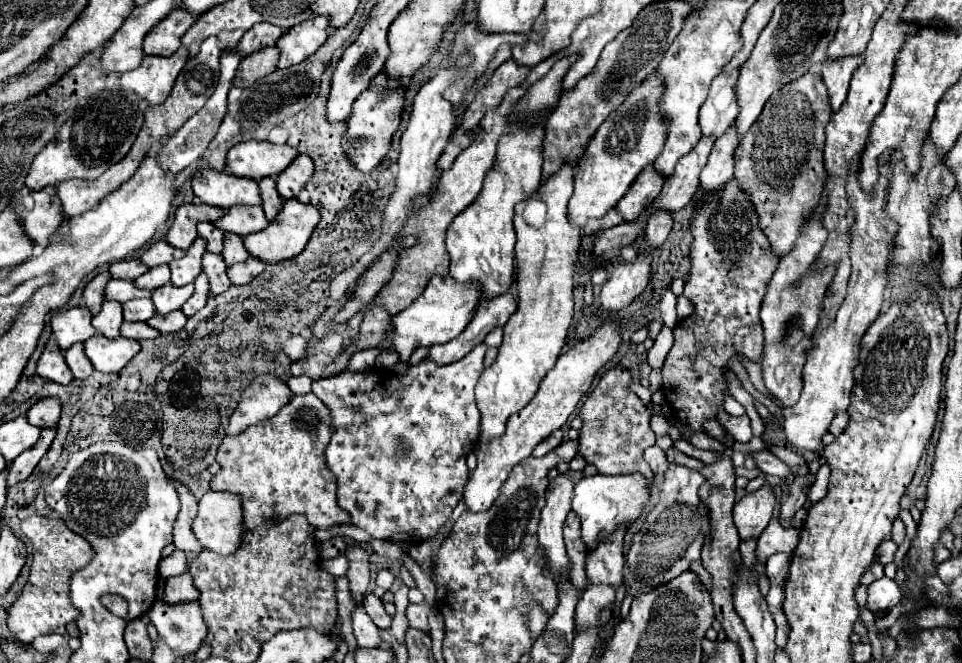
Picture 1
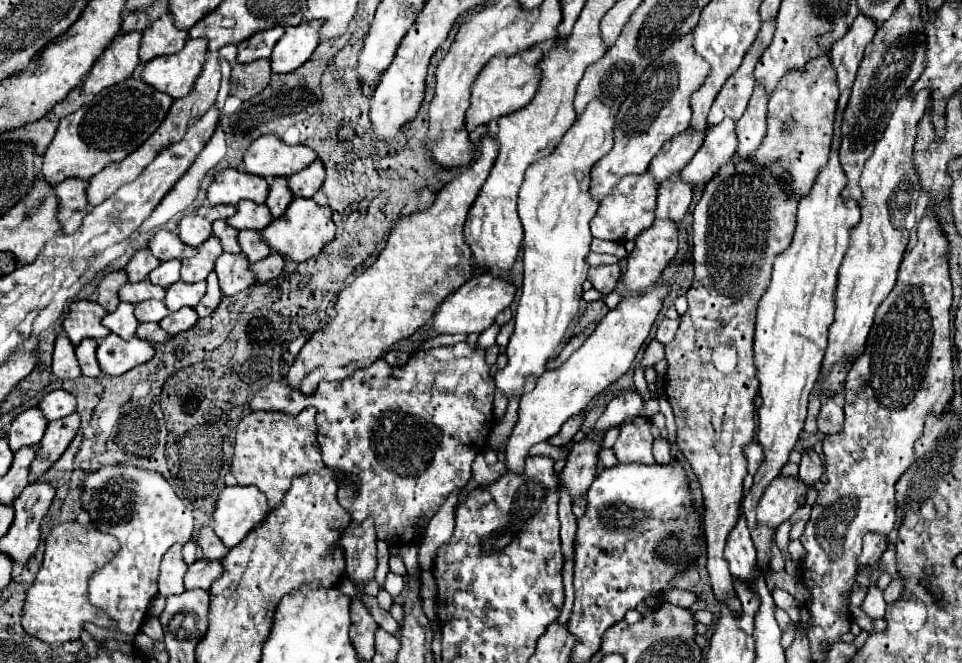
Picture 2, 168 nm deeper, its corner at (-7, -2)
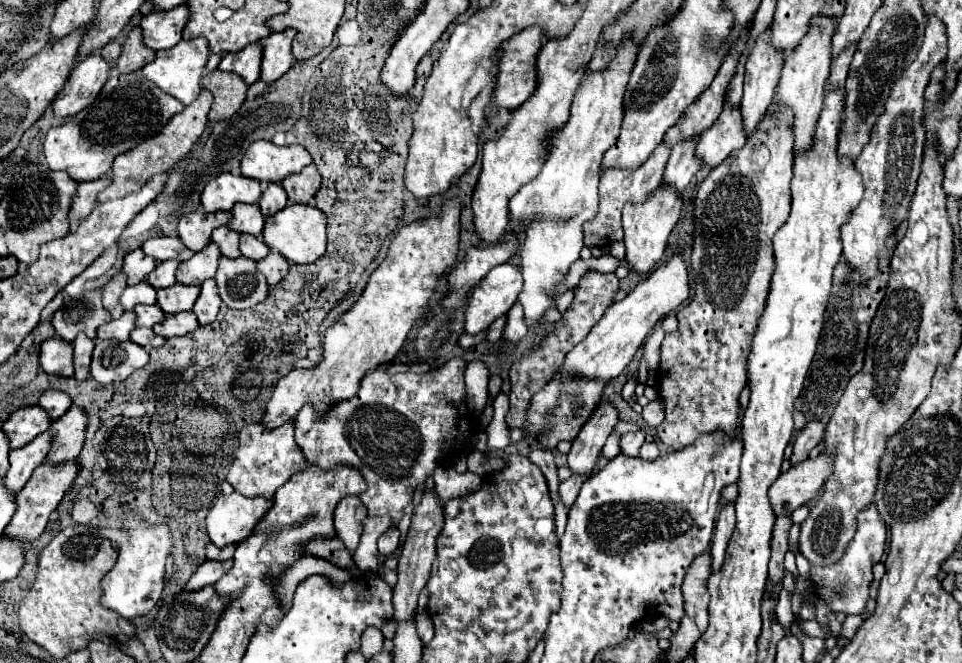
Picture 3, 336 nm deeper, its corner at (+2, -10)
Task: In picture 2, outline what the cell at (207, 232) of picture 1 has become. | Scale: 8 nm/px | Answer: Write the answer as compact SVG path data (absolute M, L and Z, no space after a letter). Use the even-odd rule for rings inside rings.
M214 221L214 235L222 241L224 251L228 253L240 253L240 245L238 245L238 231L234 231L234 227L230 227L226 221Z

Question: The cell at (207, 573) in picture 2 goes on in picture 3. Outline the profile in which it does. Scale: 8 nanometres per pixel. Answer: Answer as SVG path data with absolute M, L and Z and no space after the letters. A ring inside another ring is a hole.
M205 561L197 567L197 571L191 575L191 579L185 585L185 591L199 591L201 587L213 585L217 583L217 579L221 579L221 575L225 575L225 571L229 571L229 561Z

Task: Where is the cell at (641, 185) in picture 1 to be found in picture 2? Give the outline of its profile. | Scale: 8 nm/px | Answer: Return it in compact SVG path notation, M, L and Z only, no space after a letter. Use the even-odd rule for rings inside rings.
M706 125L706 129L702 131L686 129L674 135L674 139L666 141L662 151L650 163L650 171L654 173L658 183L664 183L670 175L680 173L682 167L686 167L686 163L694 157L694 151L698 151L698 147L702 145L702 139L706 137L708 127L710 125Z

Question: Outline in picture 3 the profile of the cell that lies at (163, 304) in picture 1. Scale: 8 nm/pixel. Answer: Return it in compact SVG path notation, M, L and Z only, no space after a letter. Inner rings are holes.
M175 283L169 289L159 289L157 291L157 305L165 315L181 313L181 311L191 311L199 297L199 287L195 285L181 285Z

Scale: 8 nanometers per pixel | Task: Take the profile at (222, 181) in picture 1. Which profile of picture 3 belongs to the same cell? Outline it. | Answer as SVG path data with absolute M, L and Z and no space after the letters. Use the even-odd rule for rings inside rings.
M221 173L217 179L207 183L201 193L203 209L227 209L235 203L257 203L261 197L261 185L255 179Z

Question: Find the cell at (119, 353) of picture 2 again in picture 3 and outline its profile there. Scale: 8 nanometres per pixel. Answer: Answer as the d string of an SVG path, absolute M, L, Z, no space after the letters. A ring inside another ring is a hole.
M97 341L91 361L91 375L101 385L127 379L133 371L145 367L149 353L133 341Z

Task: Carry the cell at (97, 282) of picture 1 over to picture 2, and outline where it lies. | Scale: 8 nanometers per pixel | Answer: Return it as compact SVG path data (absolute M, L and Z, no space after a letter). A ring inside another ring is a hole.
M114 271L106 273L98 283L98 303L106 311L114 311L118 307L118 289L126 283L126 271Z

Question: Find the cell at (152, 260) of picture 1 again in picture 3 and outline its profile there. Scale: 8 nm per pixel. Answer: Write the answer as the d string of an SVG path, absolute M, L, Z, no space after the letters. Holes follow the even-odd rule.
M153 237L153 239L147 239L141 249L145 251L145 255L151 255L157 261L167 261L167 259L187 261L193 255L179 241L179 237Z

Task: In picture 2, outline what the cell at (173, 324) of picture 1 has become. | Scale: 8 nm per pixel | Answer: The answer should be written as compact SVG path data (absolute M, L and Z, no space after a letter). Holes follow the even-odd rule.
M184 307L180 311L174 311L170 313L166 319L160 321L160 325L164 327L164 331L168 331L170 335L176 335L176 333L182 333L182 331L188 331L190 327L194 327L194 323L198 321L198 315L192 307Z

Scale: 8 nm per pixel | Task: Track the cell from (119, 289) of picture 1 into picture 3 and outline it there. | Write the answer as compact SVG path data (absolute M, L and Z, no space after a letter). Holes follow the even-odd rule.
M145 281L139 283L139 285L133 285L133 287L127 287L121 295L121 305L123 309L127 311L133 311L135 305L139 303L145 303L145 305L155 305L157 303L157 291L153 287L149 287Z

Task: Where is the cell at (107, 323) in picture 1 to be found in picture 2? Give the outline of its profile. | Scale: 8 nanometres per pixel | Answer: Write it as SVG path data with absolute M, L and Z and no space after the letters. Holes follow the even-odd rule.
M120 303L114 313L108 313L102 319L102 325L108 327L112 333L120 335L122 339L132 339L136 335L136 327L138 327L138 321L134 317L134 305Z

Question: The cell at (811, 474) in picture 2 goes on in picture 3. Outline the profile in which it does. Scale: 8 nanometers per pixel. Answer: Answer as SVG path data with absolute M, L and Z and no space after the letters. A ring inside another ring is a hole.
M893 247L881 255L881 275L869 283L869 287L861 287L849 271L845 271L845 263L837 265L837 271L833 273L833 289L829 307L825 311L825 327L821 331L819 347L815 353L815 359L809 367L809 375L805 381L805 391L801 393L803 401L803 415L807 417L807 427L797 435L793 443L793 457L791 463L801 463L809 457L809 451L823 441L823 431L827 427L827 421L833 415L833 409L843 395L843 389L847 381L861 371L863 367L863 355L865 355L865 343L869 337L869 323L873 321L873 315L877 311L877 305L881 303L885 289L887 289L887 277L889 277L889 261L891 261Z

